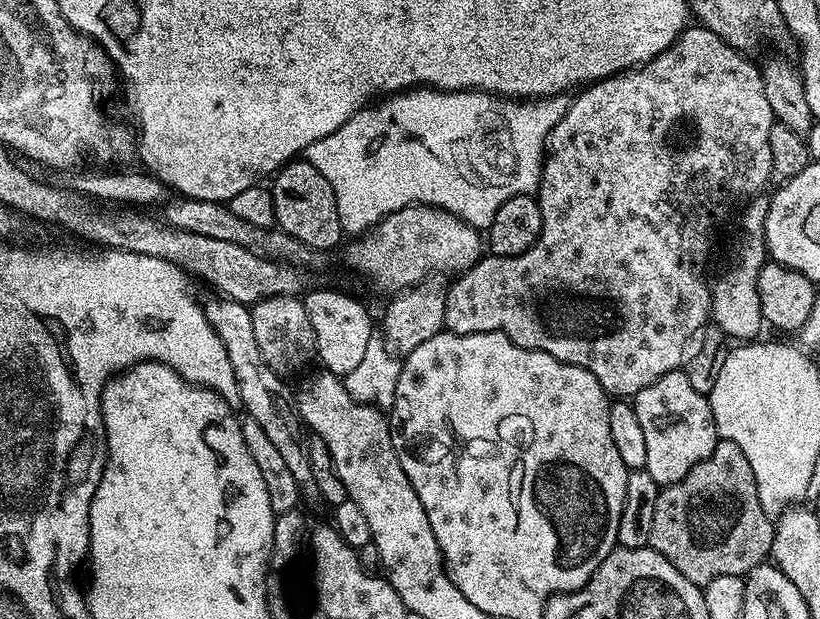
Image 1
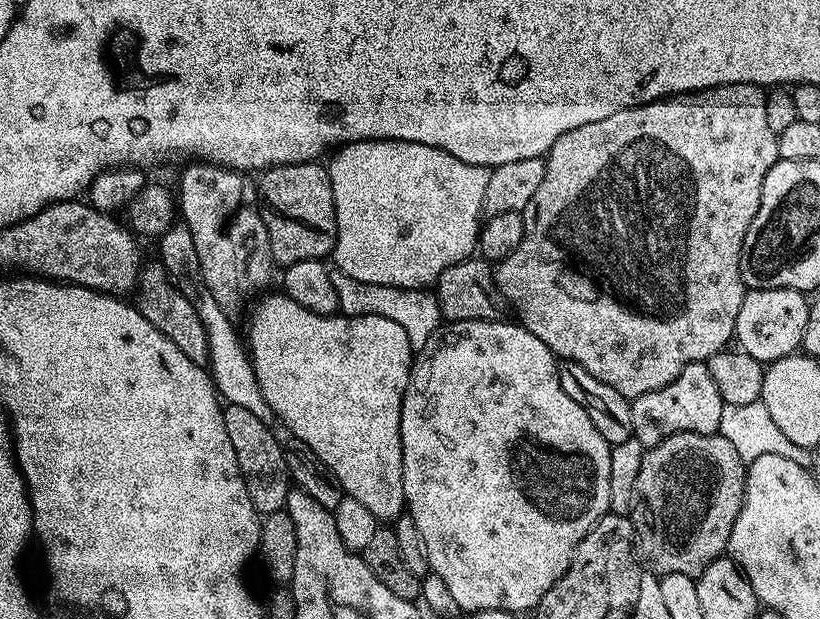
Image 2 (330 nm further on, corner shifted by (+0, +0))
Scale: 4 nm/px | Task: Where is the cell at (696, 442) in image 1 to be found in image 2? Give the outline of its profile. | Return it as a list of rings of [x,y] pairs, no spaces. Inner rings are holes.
[[[701,362],[686,366],[686,370],[682,370],[682,374],[678,374],[678,378],[674,378],[674,382],[670,382],[658,390],[650,390],[650,394],[635,397],[631,401],[631,405],[632,435],[638,438],[638,442],[644,444],[645,449],[649,449],[679,432],[697,432],[707,436],[719,433],[725,403],[722,394],[718,394],[718,386],[714,386],[714,378],[710,378],[707,363]]]

